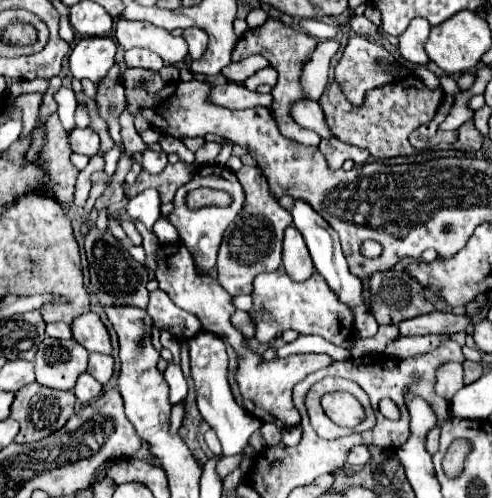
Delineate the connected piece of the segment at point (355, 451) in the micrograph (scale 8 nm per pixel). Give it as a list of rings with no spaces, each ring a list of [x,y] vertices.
[[[355,446],[347,454],[347,464],[351,464],[351,466],[363,466],[369,462],[371,462],[371,452],[367,446]]]

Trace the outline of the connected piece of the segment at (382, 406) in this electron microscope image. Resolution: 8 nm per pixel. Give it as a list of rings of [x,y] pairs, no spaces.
[[[387,398],[379,402],[379,412],[381,412],[385,418],[391,418],[391,420],[397,420],[397,418],[399,418],[397,406],[395,406],[391,400],[387,400]]]

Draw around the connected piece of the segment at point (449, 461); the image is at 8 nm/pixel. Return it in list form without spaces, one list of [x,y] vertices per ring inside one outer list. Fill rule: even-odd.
[[[453,442],[453,446],[447,450],[442,467],[447,476],[454,478],[461,474],[461,462],[467,456],[467,444],[465,442]]]

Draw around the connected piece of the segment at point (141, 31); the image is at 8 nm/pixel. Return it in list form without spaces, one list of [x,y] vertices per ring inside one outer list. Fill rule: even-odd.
[[[119,20],[115,36],[119,44],[129,50],[129,48],[147,48],[163,58],[165,64],[177,64],[183,62],[187,56],[187,42],[179,36],[171,36],[165,28],[145,24],[145,22],[131,22],[131,20]]]

